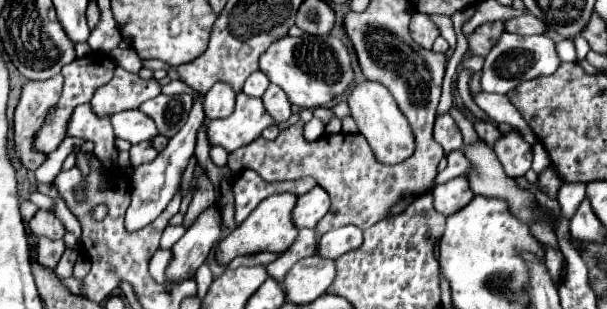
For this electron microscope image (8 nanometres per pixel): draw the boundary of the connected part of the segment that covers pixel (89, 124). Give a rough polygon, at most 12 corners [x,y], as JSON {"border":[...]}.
{"border":[[78,105],[66,135],[94,143],[94,155],[114,171],[118,149],[106,117]]}

